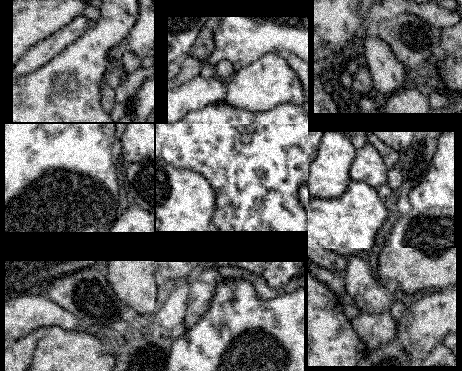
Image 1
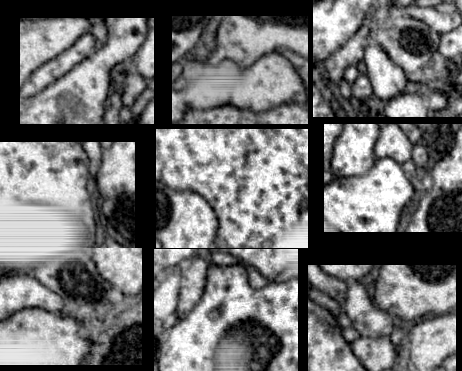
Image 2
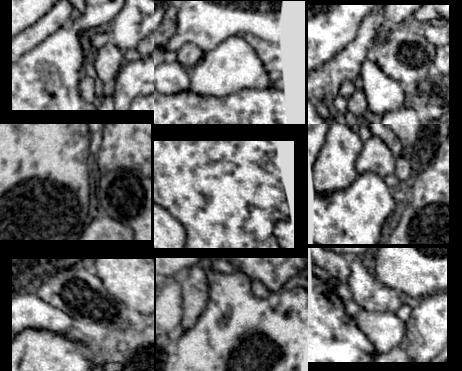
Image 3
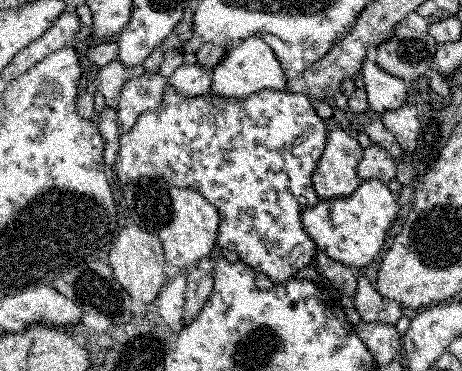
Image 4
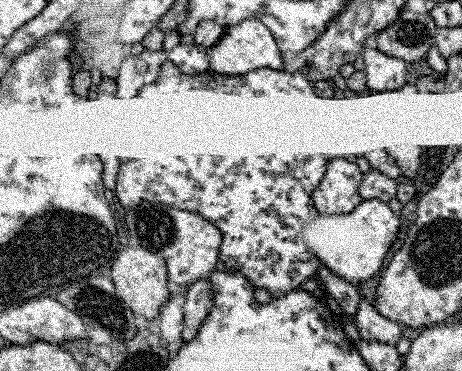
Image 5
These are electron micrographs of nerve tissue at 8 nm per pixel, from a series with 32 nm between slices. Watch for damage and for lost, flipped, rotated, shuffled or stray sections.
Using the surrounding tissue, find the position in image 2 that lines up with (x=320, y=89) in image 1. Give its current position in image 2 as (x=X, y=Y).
(x=318, y=92)

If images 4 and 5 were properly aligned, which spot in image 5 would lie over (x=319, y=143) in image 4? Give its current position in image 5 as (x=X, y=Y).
(x=320, y=167)

